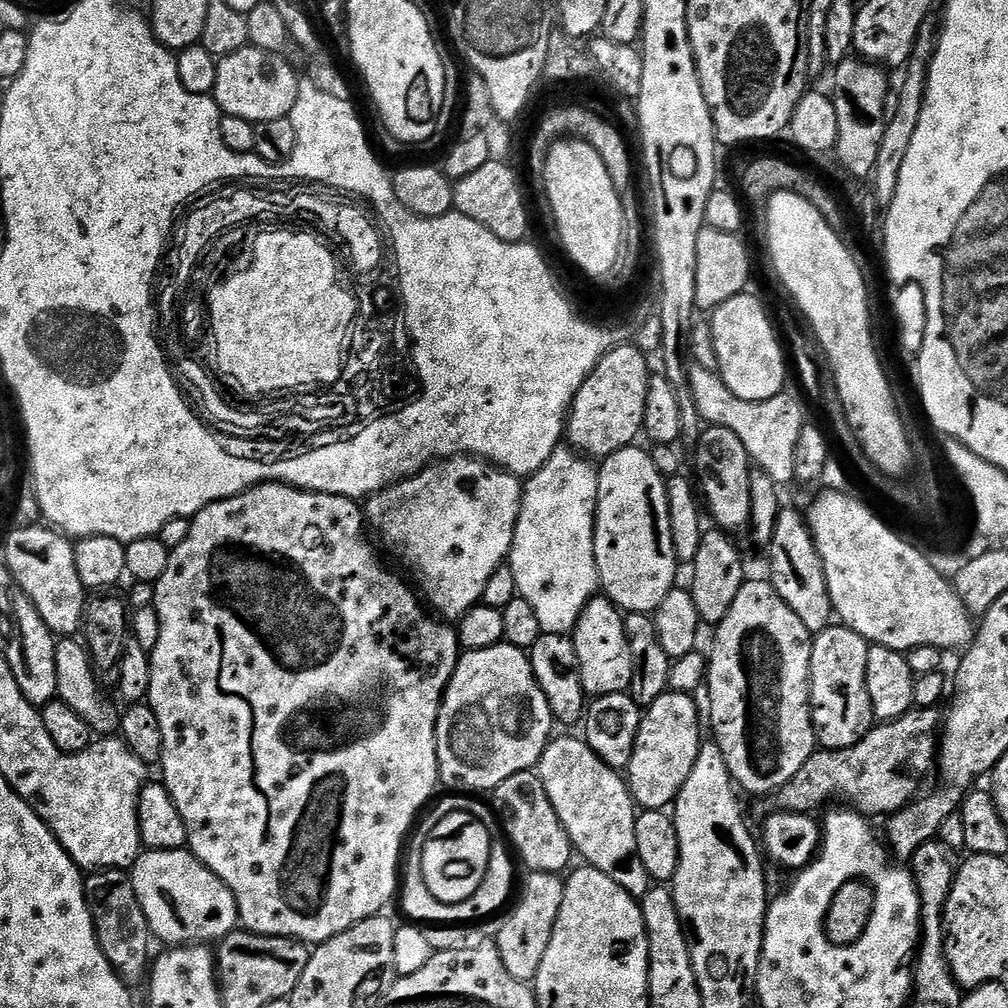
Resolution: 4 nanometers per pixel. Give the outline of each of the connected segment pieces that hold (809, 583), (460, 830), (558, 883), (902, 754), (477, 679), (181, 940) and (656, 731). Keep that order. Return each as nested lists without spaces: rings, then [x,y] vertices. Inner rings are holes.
[[[781,507],[778,522],[774,526],[770,551],[772,557],[768,560],[767,575],[774,591],[780,595],[782,602],[786,602],[786,606],[790,606],[790,610],[794,610],[794,614],[798,614],[798,619],[802,621],[802,626],[806,626],[808,632],[825,632],[834,620],[832,599],[826,586],[822,558],[808,530],[807,519],[801,513],[799,516],[794,509]]]
[[[448,812],[433,826],[432,837],[423,841],[428,847],[428,852],[424,852],[424,873],[440,901],[462,902],[484,884],[488,840],[492,836],[490,828],[472,812]]]
[[[528,872],[525,877],[520,901],[517,902],[516,909],[505,918],[500,933],[494,937],[494,943],[502,954],[502,962],[506,970],[510,970],[514,978],[532,982],[538,974],[538,966],[542,966],[546,946],[550,946],[558,910],[562,910],[564,880],[555,872]]]
[[[917,707],[907,712],[902,718],[880,722],[871,732],[864,735],[861,740],[849,748],[833,748],[831,750],[817,750],[813,752],[806,766],[794,774],[789,784],[785,784],[778,793],[779,807],[785,812],[815,813],[815,808],[823,809],[824,800],[831,796],[845,796],[847,803],[855,811],[864,813],[869,818],[881,818],[900,812],[913,800],[917,799],[921,791],[920,784],[935,769],[938,758],[938,733],[942,728],[942,716],[935,707]]]
[[[501,642],[486,649],[465,651],[460,659],[456,661],[452,681],[448,683],[448,688],[444,692],[444,699],[440,701],[440,717],[436,723],[436,749],[438,750],[438,762],[440,763],[440,784],[448,788],[461,788],[464,792],[491,793],[493,788],[498,787],[502,782],[506,782],[506,778],[510,778],[519,772],[535,769],[539,765],[549,740],[553,739],[554,736],[552,724],[554,725],[554,717],[550,710],[550,702],[538,686],[536,675],[532,669],[532,661],[525,649],[516,648],[507,642]]]
[[[179,850],[179,851],[145,851],[141,855],[140,859],[132,865],[130,869],[130,875],[132,877],[132,885],[134,886],[134,894],[138,898],[138,902],[142,906],[142,914],[146,914],[146,922],[148,923],[148,931],[153,937],[156,936],[160,940],[165,940],[165,945],[168,946],[208,946],[213,942],[219,942],[224,939],[225,936],[229,936],[231,932],[237,931],[238,921],[240,919],[240,911],[236,905],[236,899],[234,894],[228,887],[215,876],[206,865],[197,858],[197,856],[192,855],[191,851]]]
[[[671,690],[663,692],[663,694],[658,697],[658,699],[653,702],[653,704],[647,705],[646,711],[640,717],[640,729],[636,735],[636,745],[632,751],[632,757],[628,763],[626,769],[626,783],[629,792],[632,793],[632,799],[636,801],[637,805],[644,810],[664,810],[669,807],[675,801],[676,795],[682,790],[682,786],[686,782],[686,778],[690,778],[690,770],[694,770],[694,762],[698,758],[700,753],[700,745],[702,743],[702,737],[700,737],[700,716],[702,720],[702,712],[696,709],[696,704],[691,695],[687,692],[673,692]]]

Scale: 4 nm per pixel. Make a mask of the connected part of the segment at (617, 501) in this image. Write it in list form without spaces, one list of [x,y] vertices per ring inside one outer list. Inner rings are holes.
[[[631,446],[605,456],[598,468],[598,506],[596,507],[596,533],[594,534],[594,558],[600,575],[603,595],[625,613],[654,614],[666,602],[666,596],[677,587],[676,551],[672,531],[662,518],[662,507],[668,503],[668,485],[665,477],[655,468],[653,457],[640,446]]]

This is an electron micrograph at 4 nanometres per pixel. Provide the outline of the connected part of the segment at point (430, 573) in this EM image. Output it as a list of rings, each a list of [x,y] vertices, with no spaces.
[[[453,456],[441,459],[439,462],[433,462],[420,472],[417,472],[416,475],[409,476],[407,480],[402,480],[399,484],[392,484],[389,488],[384,488],[380,492],[375,492],[373,496],[367,497],[366,520],[370,525],[371,531],[373,528],[374,531],[381,532],[384,535],[385,542],[400,555],[401,562],[416,575],[417,581],[415,580],[415,583],[418,585],[418,588],[418,583],[420,583],[421,589],[419,588],[419,591],[422,593],[423,599],[430,605],[430,608],[430,603],[432,603],[433,609],[431,608],[431,611],[439,614],[445,621],[456,622],[483,601],[484,591],[490,582],[490,578],[495,572],[501,571],[502,565],[507,561],[508,554],[512,550],[512,539],[516,533],[516,523],[520,517],[520,502],[523,498],[524,489],[521,477],[514,476],[511,472],[503,468],[497,468],[495,464],[490,464],[488,461],[475,456]]]

